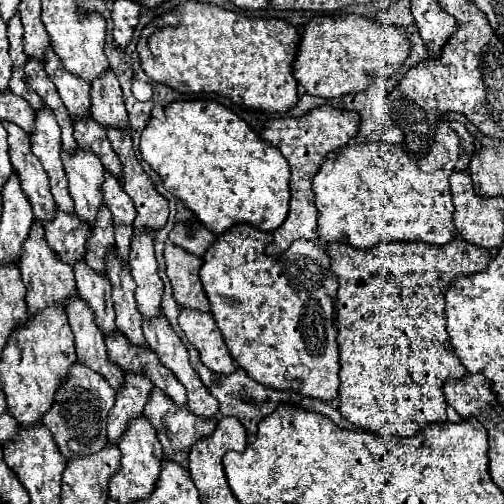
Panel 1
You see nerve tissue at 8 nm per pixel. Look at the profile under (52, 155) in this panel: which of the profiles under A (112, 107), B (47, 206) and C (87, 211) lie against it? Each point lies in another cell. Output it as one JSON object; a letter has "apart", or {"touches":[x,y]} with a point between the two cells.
{"A":"apart","B":{"touches":[43,169]},"C":{"touches":[66,180]}}

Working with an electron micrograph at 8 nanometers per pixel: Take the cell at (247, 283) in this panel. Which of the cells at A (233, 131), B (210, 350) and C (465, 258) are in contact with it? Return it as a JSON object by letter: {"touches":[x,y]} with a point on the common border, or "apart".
{"A":{"touches":[241,222]},"B":{"touches":[223,338]},"C":{"touches":[335,316]}}

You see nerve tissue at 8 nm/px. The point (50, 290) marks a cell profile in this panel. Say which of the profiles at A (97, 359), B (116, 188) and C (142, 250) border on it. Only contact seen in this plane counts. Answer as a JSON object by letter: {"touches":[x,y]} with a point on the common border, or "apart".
{"A":{"touches":[68,297]},"B":"apart","C":"apart"}

